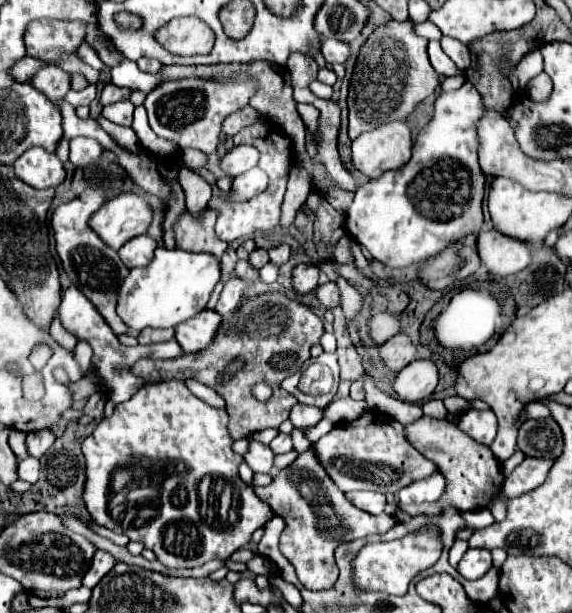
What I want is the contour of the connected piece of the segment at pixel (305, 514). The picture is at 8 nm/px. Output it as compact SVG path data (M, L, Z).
M313 446L299 454L291 466L281 470L269 486L257 488L255 494L285 520L287 528L281 534L281 552L295 566L297 578L307 590L329 590L335 586L339 572L335 568L333 552L339 544L371 534L385 534L397 524L389 514L373 516L355 508L335 486Z

